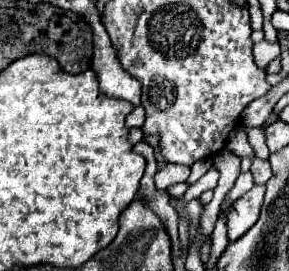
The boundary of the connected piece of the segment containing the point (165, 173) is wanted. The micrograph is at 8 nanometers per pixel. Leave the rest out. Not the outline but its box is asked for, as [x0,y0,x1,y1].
[154,163,190,189]

